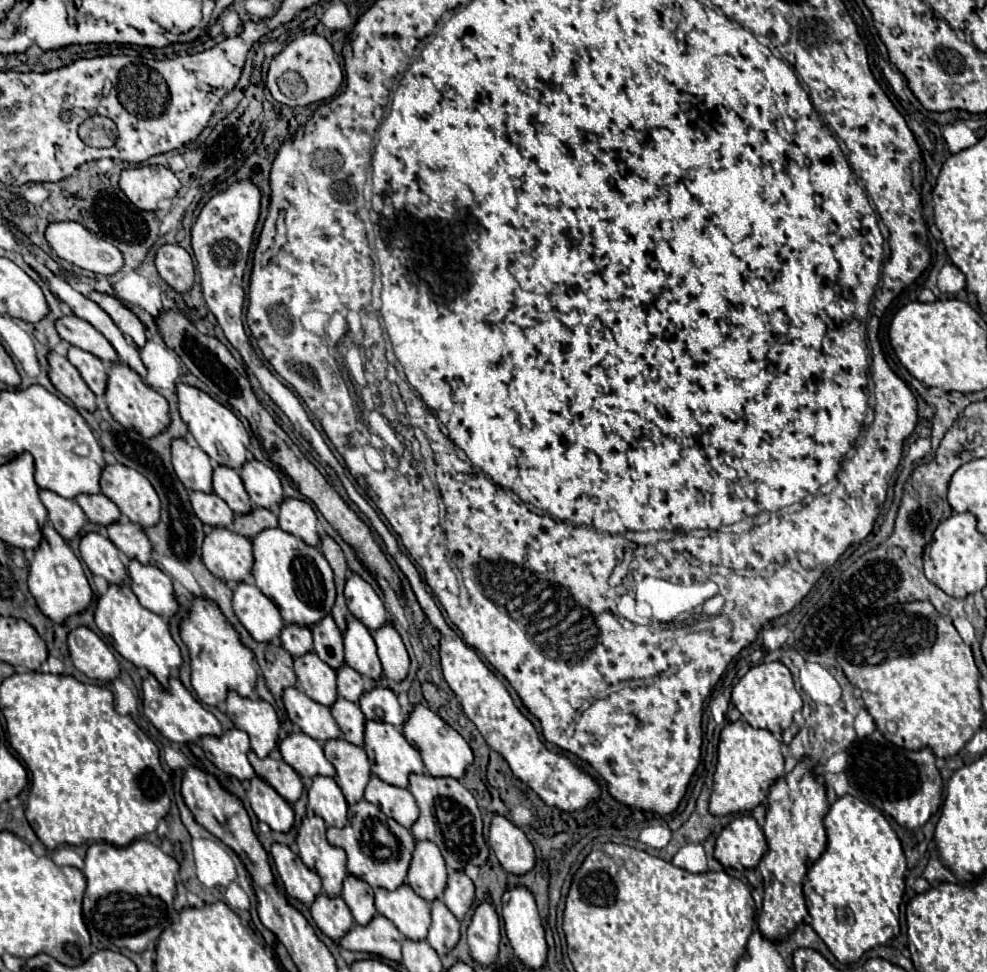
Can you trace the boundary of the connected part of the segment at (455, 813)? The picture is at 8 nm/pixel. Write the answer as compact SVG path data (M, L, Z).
M412 774L408 790L416 798L416 804L420 810L416 824L412 824L410 828L414 838L432 840L440 848L450 872L462 870L466 862L480 866L488 860L488 848L482 838L482 816L480 816L478 804L472 792L466 786L462 786L460 780L436 778L428 774Z

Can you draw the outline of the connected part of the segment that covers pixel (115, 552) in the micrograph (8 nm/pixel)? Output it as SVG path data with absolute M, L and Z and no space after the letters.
M88 532L80 540L80 556L92 574L104 576L108 584L122 584L126 578L126 566L120 560L120 550L112 544L110 538Z

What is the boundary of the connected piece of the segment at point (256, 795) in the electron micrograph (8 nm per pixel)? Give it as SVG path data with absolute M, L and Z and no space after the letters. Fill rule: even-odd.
M254 776L248 786L248 800L258 816L258 820L266 822L272 830L288 832L294 822L292 806L260 776Z

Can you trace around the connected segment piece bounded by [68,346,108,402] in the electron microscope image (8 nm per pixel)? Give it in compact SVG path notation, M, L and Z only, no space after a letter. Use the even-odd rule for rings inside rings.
M70 346L68 360L78 368L78 372L84 378L84 382L88 384L88 388L102 402L102 396L104 396L104 390L106 390L108 366L100 358L96 358L94 354L90 354L90 352L82 350L82 348L76 348L76 346Z

